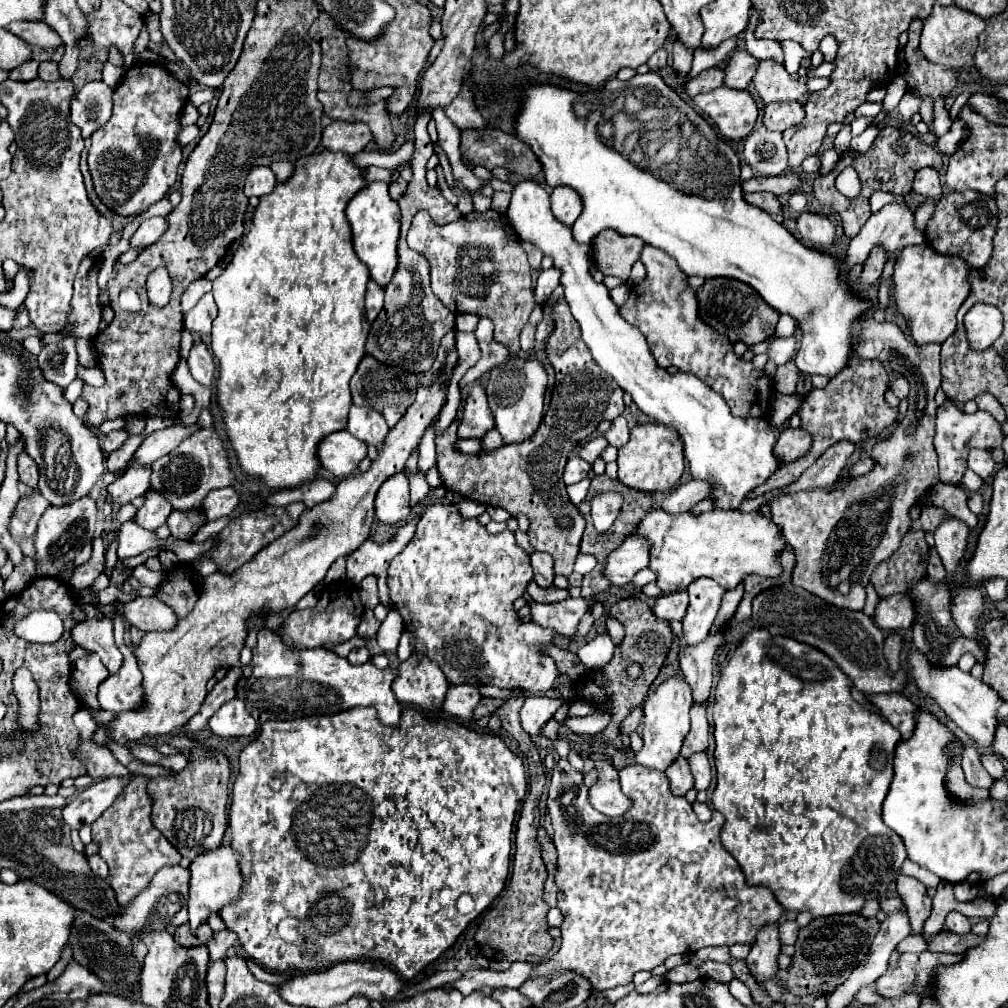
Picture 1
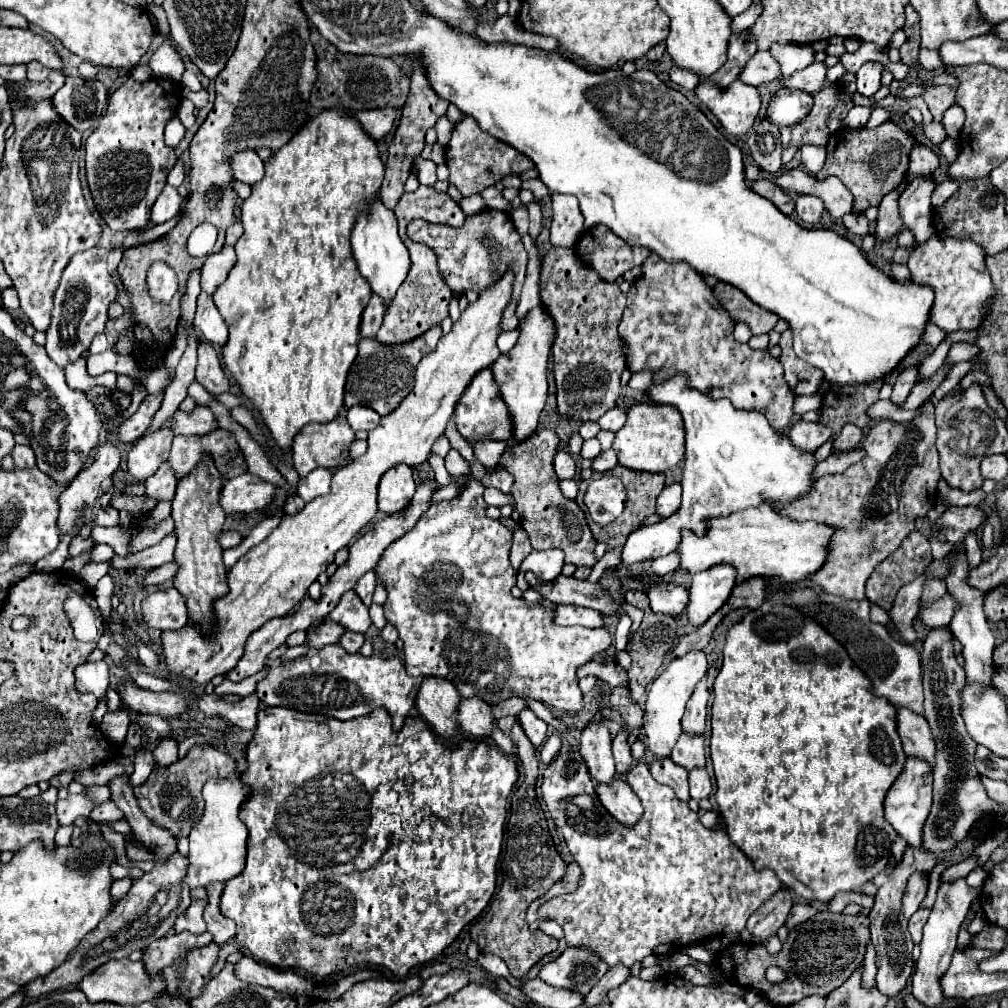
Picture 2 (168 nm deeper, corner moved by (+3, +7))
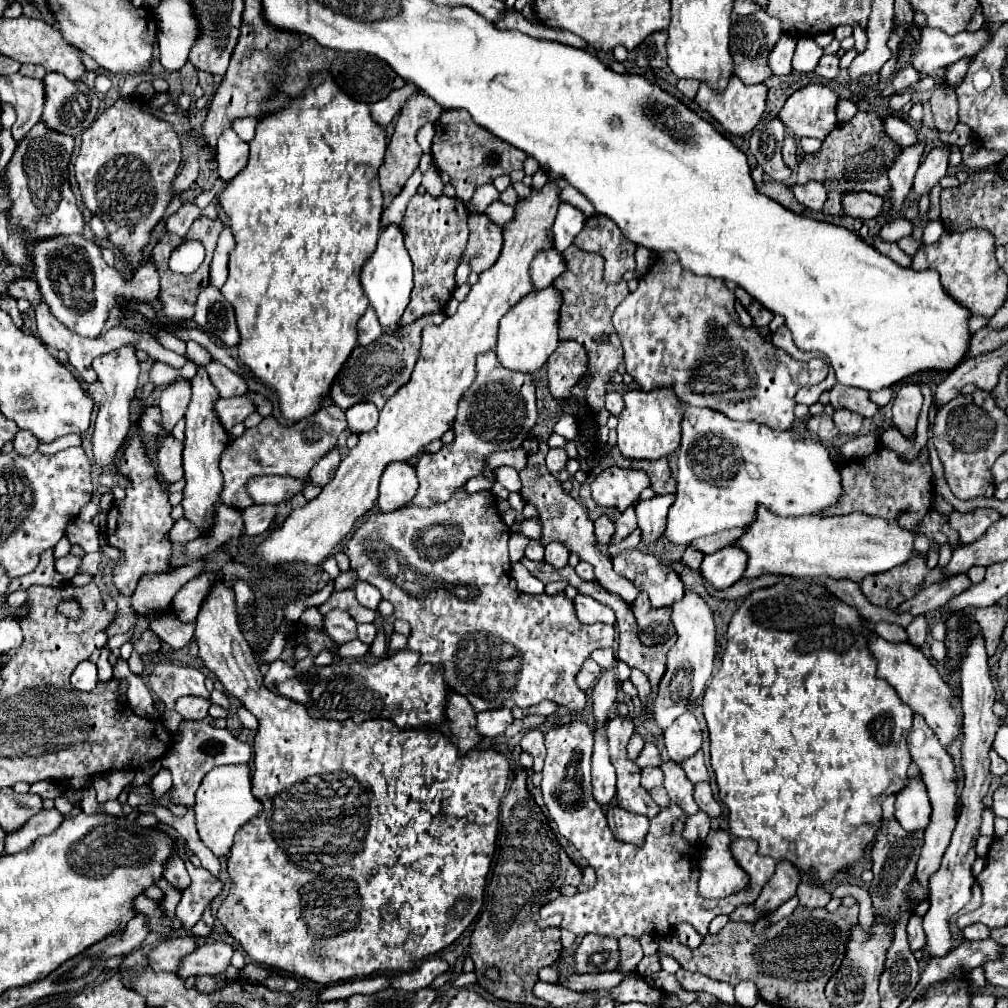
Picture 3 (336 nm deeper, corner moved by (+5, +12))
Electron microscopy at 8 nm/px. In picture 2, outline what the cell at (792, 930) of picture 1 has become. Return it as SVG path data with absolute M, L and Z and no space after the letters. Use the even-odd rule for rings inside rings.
M797 902L797 904L791 908L791 914L789 914L789 918L787 918L787 926L789 926L789 928L795 928L795 926L803 924L805 920L813 918L815 914L817 914L817 908L815 908L815 906L811 906L809 902Z

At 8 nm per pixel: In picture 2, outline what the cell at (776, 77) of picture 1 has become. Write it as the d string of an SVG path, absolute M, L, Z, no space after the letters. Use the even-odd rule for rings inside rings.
M813 62L805 70L799 70L793 76L783 78L783 82L785 82L787 88L799 88L803 92L815 94L823 88L825 76L827 76L827 66L823 62Z

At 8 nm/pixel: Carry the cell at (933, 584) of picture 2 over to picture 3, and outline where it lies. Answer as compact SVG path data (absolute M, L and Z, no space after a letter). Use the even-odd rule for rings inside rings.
M917 615L907 627L907 633L909 633L909 643L913 643L915 647L923 647L923 643L927 641L927 633L929 633L927 615Z

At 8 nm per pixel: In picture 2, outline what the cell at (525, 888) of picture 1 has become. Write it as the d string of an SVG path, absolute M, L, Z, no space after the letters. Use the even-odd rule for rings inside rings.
M517 722L511 732L511 740L517 744L517 756L523 766L523 780L517 786L511 798L511 816L507 820L507 840L505 852L501 860L501 884L495 890L485 912L471 926L471 940L479 946L483 954L495 954L505 960L511 976L527 976L527 972L549 952L555 952L559 942L549 938L543 932L531 932L525 920L525 912L529 904L543 896L561 876L565 876L567 864L559 856L553 838L547 828L547 818L535 796L535 780L537 780L537 754L533 744L527 740L521 724Z

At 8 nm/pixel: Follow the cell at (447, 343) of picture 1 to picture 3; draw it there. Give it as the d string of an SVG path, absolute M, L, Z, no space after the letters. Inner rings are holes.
M439 311L435 315L425 315L423 319L417 319L415 323L409 323L407 327L401 327L401 331L393 333L393 335L381 335L375 343L363 347L355 347L353 353L349 355L349 359L345 361L343 369L339 371L339 375L333 381L331 387L331 399L337 407L341 407L343 411L353 407L355 403L361 401L369 401L373 403L377 409L381 409L385 405L385 401L399 389L403 387L415 367L417 355L419 355L419 347L421 347L421 331L425 325L441 325L445 321L445 313Z

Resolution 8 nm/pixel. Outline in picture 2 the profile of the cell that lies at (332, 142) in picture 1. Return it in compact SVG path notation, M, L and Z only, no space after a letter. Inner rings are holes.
M377 108L377 110L363 110L355 112L355 118L361 122L361 126L371 134L375 140L383 138L395 124L397 110L395 108Z

